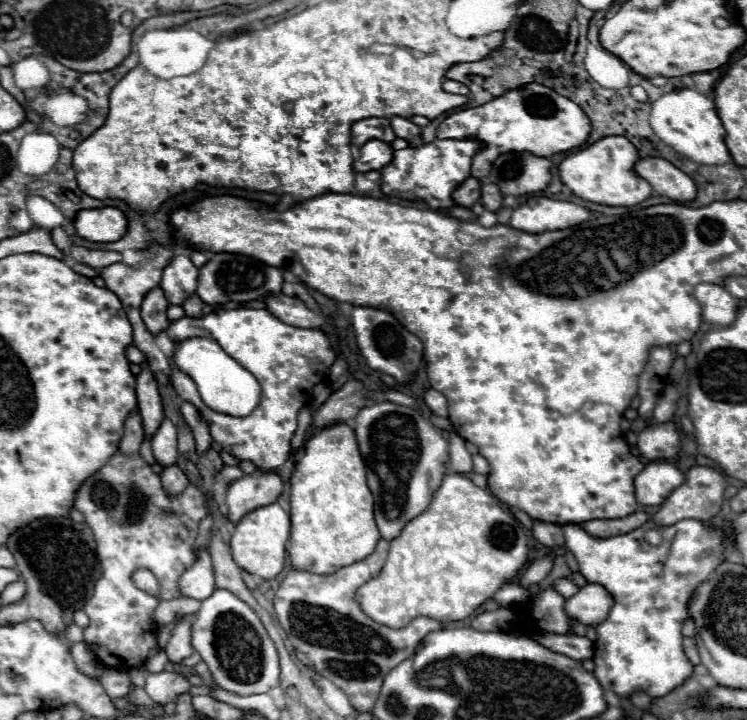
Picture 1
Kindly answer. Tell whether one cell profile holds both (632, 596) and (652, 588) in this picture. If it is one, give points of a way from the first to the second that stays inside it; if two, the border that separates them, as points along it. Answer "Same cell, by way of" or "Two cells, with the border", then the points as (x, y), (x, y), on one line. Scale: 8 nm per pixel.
Same cell, by way of (642, 590)

